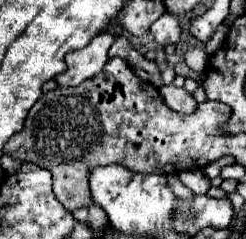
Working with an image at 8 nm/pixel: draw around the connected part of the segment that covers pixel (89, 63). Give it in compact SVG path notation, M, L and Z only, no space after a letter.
M101 33L101 35L97 35L97 39L93 39L93 43L65 55L67 69L61 75L53 77L57 81L57 85L77 87L81 81L91 79L93 75L101 73L101 69L107 63L107 49L111 47L113 41L115 41L113 35Z

